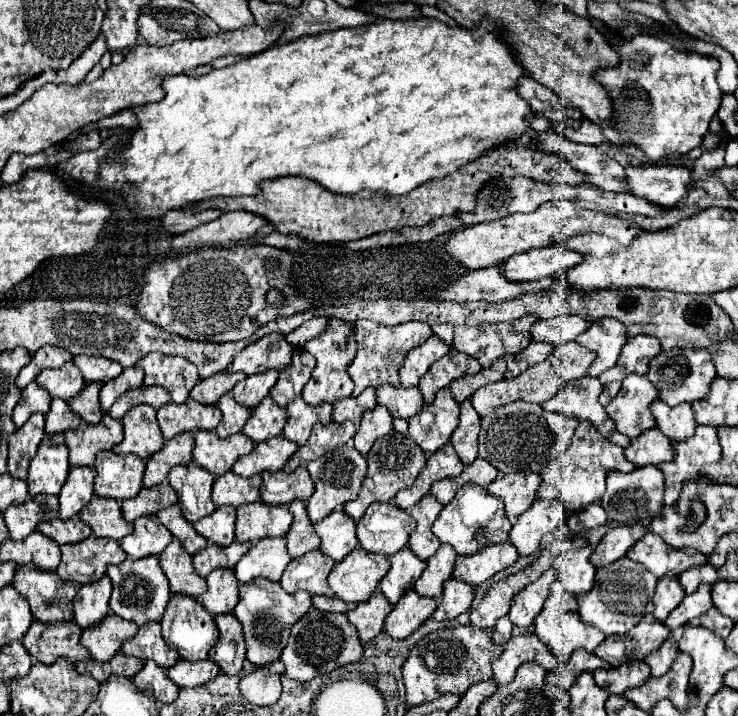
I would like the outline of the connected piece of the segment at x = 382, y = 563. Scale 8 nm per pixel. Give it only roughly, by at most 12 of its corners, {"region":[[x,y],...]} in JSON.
{"region":[[356,546],[328,576],[346,602],[364,602],[390,562]]}

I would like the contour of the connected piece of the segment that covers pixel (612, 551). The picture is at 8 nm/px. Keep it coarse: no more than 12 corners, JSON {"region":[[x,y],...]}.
{"region":[[642,524],[610,528],[590,562],[600,568],[626,556],[648,532]]}

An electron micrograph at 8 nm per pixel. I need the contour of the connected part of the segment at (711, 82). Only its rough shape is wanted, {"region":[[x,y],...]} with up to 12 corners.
{"region":[[654,36],[600,70],[648,160],[698,148],[718,60]]}

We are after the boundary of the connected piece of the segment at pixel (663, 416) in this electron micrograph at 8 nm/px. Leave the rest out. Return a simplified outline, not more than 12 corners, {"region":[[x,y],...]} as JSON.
{"region":[[690,404],[650,406],[658,430],[670,440],[694,436]]}

